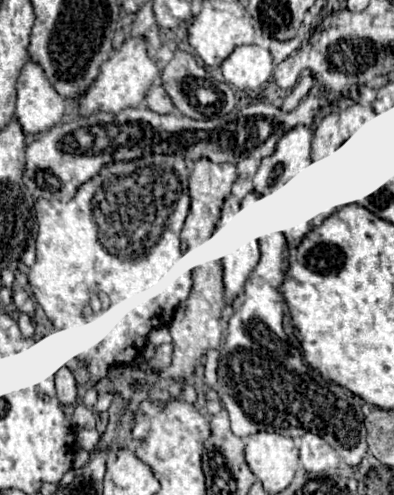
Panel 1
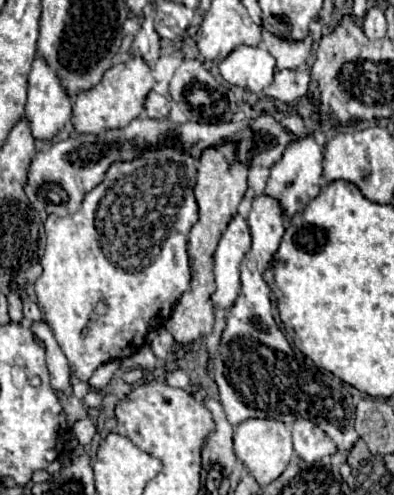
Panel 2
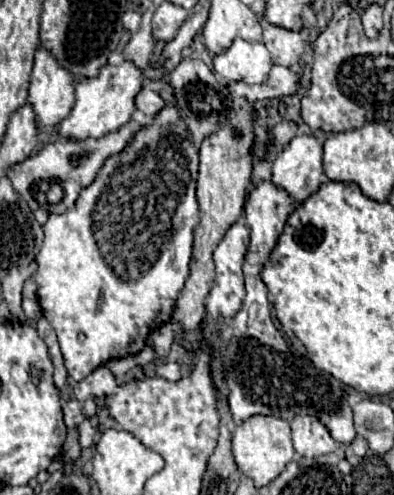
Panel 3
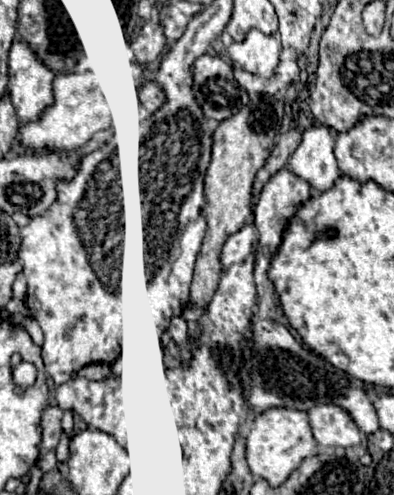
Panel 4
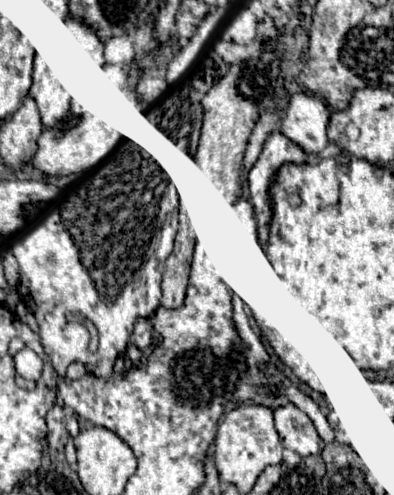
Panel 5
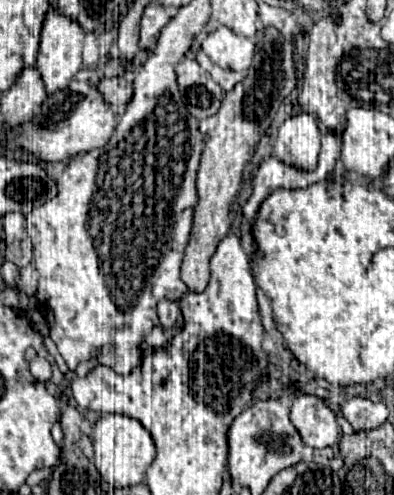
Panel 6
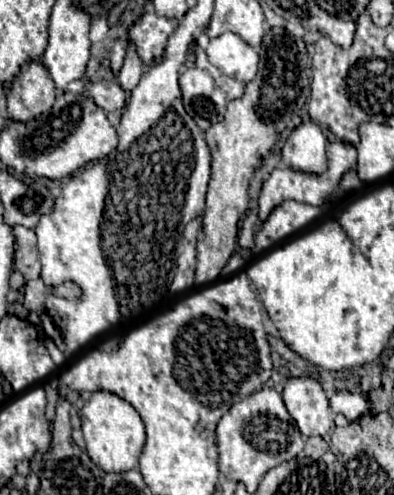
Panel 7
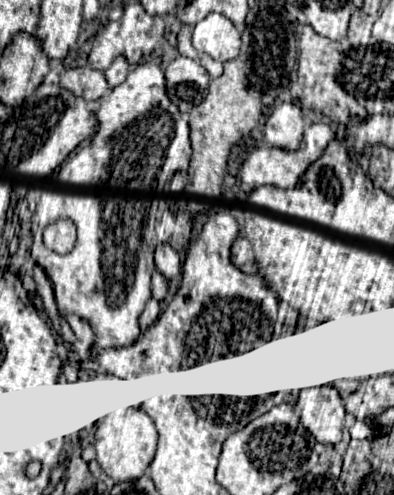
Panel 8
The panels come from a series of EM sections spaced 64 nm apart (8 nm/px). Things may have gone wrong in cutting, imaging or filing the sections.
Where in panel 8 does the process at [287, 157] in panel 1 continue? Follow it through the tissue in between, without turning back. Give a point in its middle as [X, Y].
[285, 126]

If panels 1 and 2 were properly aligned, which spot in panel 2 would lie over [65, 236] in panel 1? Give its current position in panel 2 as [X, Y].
[73, 249]

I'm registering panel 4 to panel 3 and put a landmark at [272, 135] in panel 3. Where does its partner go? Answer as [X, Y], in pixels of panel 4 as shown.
[287, 132]

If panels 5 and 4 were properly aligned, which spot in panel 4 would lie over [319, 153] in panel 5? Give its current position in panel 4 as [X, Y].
[327, 178]

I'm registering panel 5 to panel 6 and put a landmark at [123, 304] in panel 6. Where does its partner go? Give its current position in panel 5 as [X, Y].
[104, 306]

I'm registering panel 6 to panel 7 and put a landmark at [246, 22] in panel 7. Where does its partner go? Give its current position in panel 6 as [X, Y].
[239, 12]

